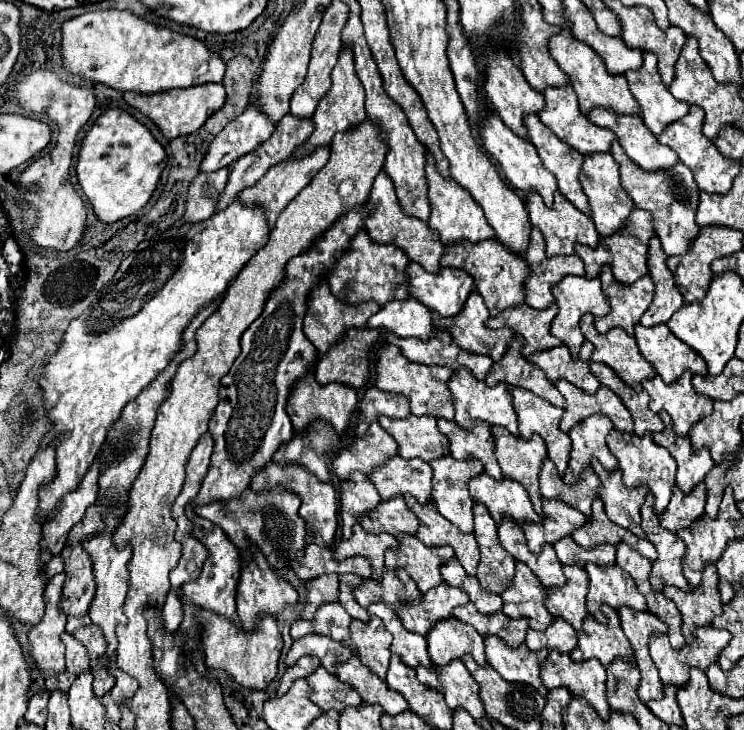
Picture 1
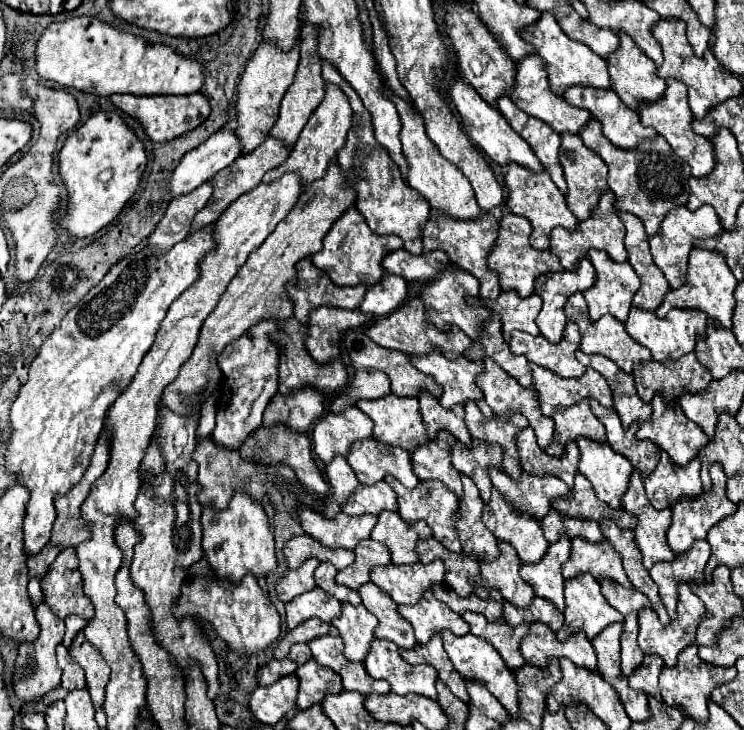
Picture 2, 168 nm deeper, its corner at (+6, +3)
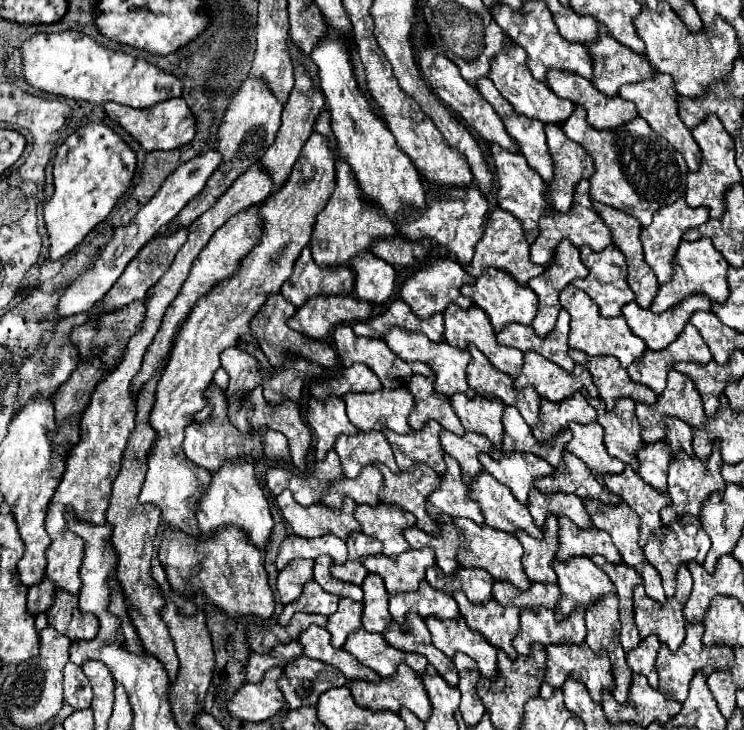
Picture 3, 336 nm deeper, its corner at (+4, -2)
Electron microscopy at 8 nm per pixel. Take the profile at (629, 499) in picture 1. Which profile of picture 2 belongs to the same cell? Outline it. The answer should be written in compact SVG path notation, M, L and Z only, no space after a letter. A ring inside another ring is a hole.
M577 438L577 446L581 450L579 470L593 484L597 498L613 508L621 508L621 494L627 490L633 472L629 460L613 452L607 442Z

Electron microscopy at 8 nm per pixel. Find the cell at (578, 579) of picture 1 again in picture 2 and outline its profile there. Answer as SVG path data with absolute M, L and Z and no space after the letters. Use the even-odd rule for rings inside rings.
M561 534L557 542L549 544L545 556L537 564L521 564L521 578L529 582L537 596L547 598L553 602L559 610L565 608L563 598L563 576L561 576L561 564L565 558L569 558L569 546L571 540L567 534Z

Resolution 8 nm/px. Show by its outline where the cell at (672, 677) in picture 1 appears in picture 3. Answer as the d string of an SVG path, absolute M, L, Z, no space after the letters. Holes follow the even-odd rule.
M681 567L677 573L677 591L665 605L659 605L651 597L645 595L643 585L635 589L635 623L641 639L647 635L659 635L659 641L669 647L669 651L677 651L685 639L685 619L683 619L683 603L687 603L691 595L693 579L687 567Z

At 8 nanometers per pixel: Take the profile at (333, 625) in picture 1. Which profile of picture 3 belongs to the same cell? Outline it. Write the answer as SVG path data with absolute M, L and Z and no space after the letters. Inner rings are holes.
M309 581L301 593L301 597L289 605L285 605L283 613L279 615L279 625L287 625L291 615L295 613L319 613L319 615L333 615L337 611L339 597L323 591L315 581Z

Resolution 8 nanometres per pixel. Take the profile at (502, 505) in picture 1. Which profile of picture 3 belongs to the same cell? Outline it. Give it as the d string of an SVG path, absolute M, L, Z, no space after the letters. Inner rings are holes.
M441 431L441 447L445 453L449 453L459 461L465 477L469 475L471 479L475 479L475 475L483 471L479 463L479 455L491 453L491 441L487 441L479 433L467 433L465 437L457 437L449 431Z

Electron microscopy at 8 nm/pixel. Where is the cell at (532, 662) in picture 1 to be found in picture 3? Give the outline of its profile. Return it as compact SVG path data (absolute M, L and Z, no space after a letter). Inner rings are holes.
M455 591L453 599L457 601L461 617L471 629L481 633L493 647L503 649L509 659L517 659L517 651L511 643L519 633L519 609L499 607L495 599L475 607L467 601L463 591Z

